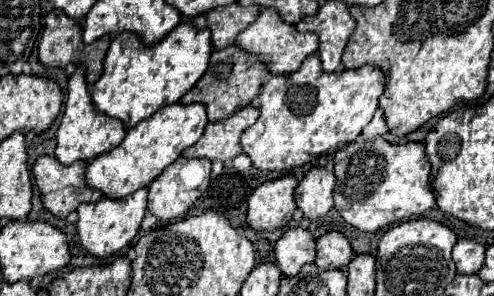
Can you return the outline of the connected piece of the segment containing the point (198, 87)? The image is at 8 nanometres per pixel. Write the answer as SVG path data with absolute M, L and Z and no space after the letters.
M230 45L230 47L220 49L220 51L214 51L210 55L208 71L180 99L180 103L182 105L188 105L188 103L204 103L210 123L224 121L226 117L230 117L238 109L246 107L260 93L260 87L262 87L262 79L264 77L266 77L266 65L264 63L260 63L258 59L254 59L254 55L248 55L248 53L240 51L238 47Z

